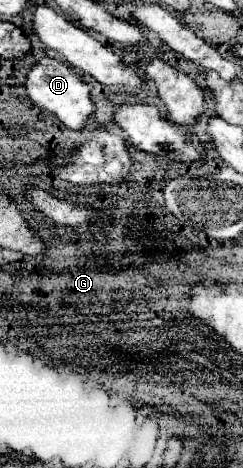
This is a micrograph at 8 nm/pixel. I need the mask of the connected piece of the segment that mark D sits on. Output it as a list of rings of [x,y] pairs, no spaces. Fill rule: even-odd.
[[[43,58],[31,68],[31,72],[27,76],[25,92],[31,102],[53,112],[71,130],[83,130],[87,120],[95,112],[95,104],[91,100],[91,92],[89,92],[87,84],[83,82],[83,76],[79,72],[75,72],[67,62],[61,62],[55,58]]]

